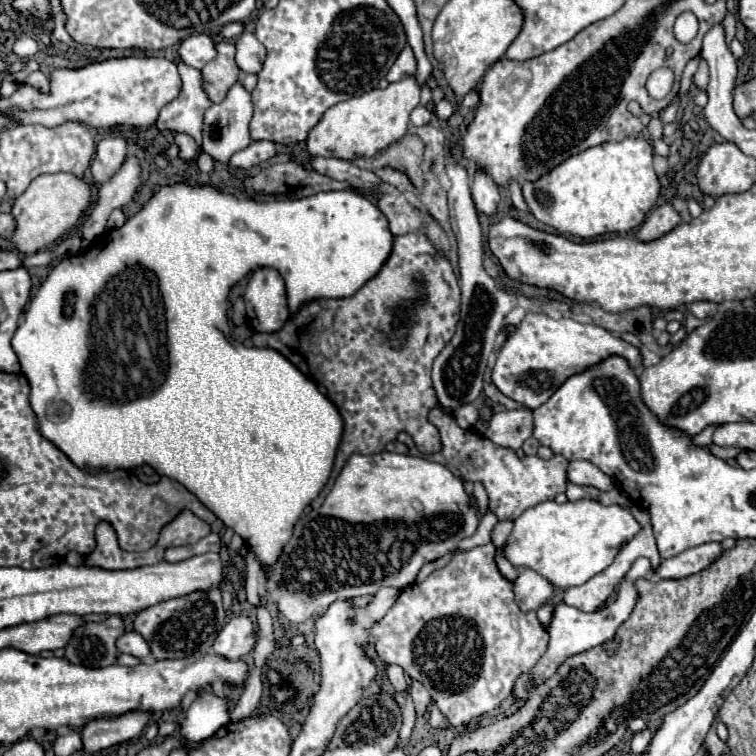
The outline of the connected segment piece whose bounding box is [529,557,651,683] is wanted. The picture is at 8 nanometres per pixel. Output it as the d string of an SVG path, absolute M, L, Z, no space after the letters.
M641 557L633 563L631 571L625 575L625 579L619 583L619 599L615 599L615 603L611 603L611 607L607 607L605 611L599 611L599 613L585 613L585 611L579 611L571 605L565 605L565 603L559 603L555 607L555 613L553 613L553 619L551 619L551 625L549 625L549 649L547 653L539 659L539 663L529 671L529 675L533 675L533 683L539 683L543 679L549 679L557 667L571 655L575 653L583 653L583 651L589 651L601 643L605 643L607 639L611 639L617 631L617 627L629 619L633 607L635 607L635 587L631 589L631 581L635 583L637 577L643 577L647 575L651 569L651 561Z

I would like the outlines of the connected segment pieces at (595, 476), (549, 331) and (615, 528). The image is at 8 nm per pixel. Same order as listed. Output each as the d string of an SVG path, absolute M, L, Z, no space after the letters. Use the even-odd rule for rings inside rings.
M571 461L567 469L569 481L575 485L591 485L599 491L611 491L615 487L613 479L607 477L599 467L589 461Z
M527 313L519 327L507 331L505 343L491 371L491 381L509 399L521 403L527 409L535 409L541 407L561 387L563 379L585 371L609 355L625 357L633 369L641 365L641 353L637 347L613 337L599 325L579 323L571 317L553 319L545 313Z
M581 499L575 503L567 501L563 505L559 505L555 501L543 501L543 503L529 507L513 521L513 529L511 529L505 545L501 547L501 551L513 567L533 569L541 577L545 577L553 587L569 589L575 585L583 585L587 579L591 579L593 575L597 575L599 571L609 567L613 563L615 555L619 553L619 549L623 547L623 543L627 543L635 537L635 531L639 531L639 523L635 523L635 517L625 507L619 507L619 505L607 507L607 505L601 505L591 499Z

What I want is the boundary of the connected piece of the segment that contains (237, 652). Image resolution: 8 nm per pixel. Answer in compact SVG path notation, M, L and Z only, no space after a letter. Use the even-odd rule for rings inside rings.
M233 615L227 625L219 631L213 651L225 659L241 659L251 653L255 645L255 625L245 615Z

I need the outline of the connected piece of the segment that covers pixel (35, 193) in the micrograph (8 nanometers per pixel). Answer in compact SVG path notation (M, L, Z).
M53 173L53 175L39 175L29 189L19 195L13 203L13 215L17 219L17 229L11 237L13 245L21 253L35 253L41 247L51 245L63 233L75 227L83 211L91 201L91 185L73 173Z

